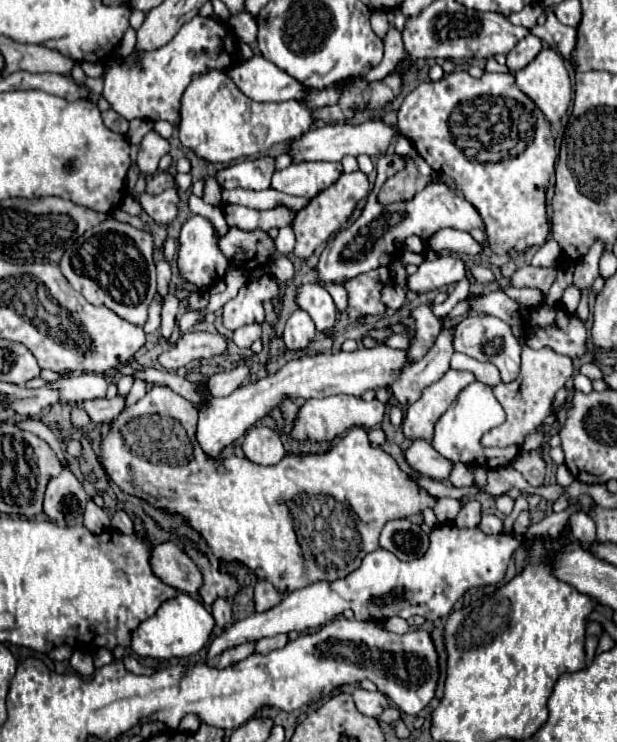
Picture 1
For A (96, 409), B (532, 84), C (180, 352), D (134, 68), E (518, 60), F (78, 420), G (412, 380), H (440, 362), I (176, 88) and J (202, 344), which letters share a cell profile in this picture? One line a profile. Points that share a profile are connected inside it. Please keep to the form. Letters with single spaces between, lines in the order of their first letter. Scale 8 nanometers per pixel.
A
B
C J
D I
E
F
G H

